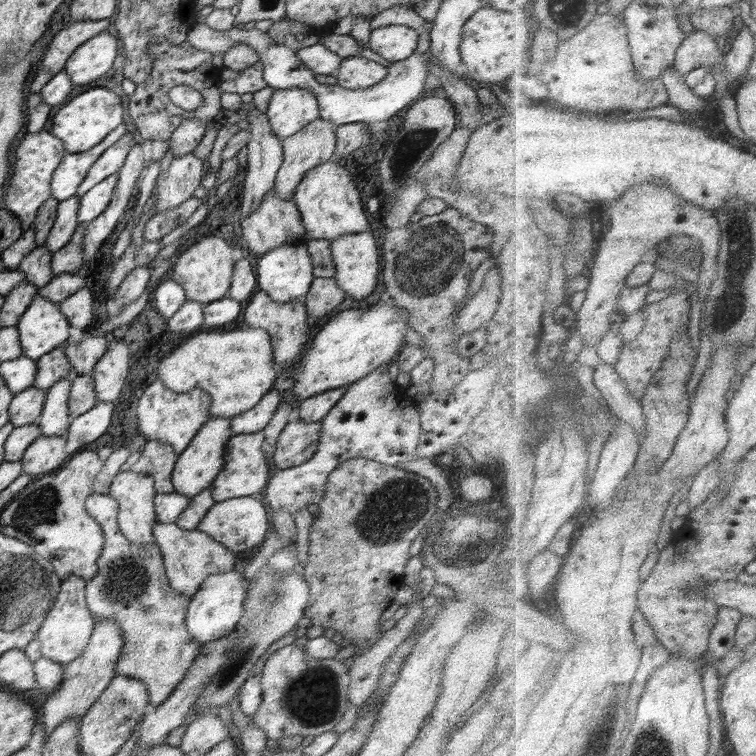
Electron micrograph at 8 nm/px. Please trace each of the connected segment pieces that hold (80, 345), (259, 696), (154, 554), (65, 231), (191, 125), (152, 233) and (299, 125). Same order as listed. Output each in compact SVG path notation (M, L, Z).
M86 333L80 340L67 340L64 346L64 354L73 366L74 374L90 375L95 364L103 357L108 348L109 341L106 337Z
M284 646L270 655L261 675L250 676L240 686L240 708L247 717L252 717L258 728L264 730L268 739L284 743L292 736L315 736L333 730L344 712L351 706L347 694L351 682L349 668L344 662L333 658L312 658L306 654L306 646Z
M94 492L85 502L88 514L96 519L104 535L104 544L96 561L97 573L85 584L86 605L95 622L115 619L122 629L124 645L116 666L117 675L144 682L153 705L160 706L188 674L201 645L192 640L185 624L186 610L188 610L191 598L178 594L178 591L170 586L163 563L163 554L155 542L149 545L133 543L119 531L118 505L116 499L109 494Z
M75 195L58 203L55 223L45 242L45 247L53 254L70 242L71 236L80 223L78 220L80 199Z
M188 118L172 134L170 140L170 150L174 158L182 158L186 154L194 152L206 133L208 121L202 122L200 119Z
M190 198L176 208L156 213L145 224L143 240L148 242L161 240L166 234L185 224L200 204L200 199Z
M307 88L274 90L266 110L276 137L290 137L320 118L316 95Z

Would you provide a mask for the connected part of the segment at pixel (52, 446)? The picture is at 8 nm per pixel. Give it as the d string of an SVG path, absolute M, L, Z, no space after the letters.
M40 435L28 445L19 460L23 473L34 477L58 470L66 462L66 447L65 436Z

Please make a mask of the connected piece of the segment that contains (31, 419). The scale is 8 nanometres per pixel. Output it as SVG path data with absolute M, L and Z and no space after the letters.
M34 386L15 394L9 405L9 422L15 427L37 424L47 390Z

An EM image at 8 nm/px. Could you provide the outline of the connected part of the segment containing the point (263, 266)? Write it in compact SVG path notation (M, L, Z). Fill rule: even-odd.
M305 236L293 243L278 245L276 250L262 255L256 262L256 278L258 290L263 290L276 302L285 303L294 299L303 300L303 296L310 290L310 286L316 278L313 274L313 264L307 249Z

